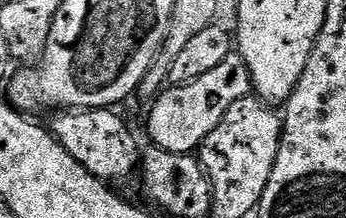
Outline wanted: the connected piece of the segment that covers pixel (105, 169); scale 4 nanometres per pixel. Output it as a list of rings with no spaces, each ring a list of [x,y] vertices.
[[[75,109],[73,111],[58,111],[48,122],[48,128],[56,140],[66,148],[68,155],[76,159],[91,175],[101,181],[115,183],[126,181],[135,176],[140,165],[140,148],[132,130],[126,126],[126,121],[120,114],[108,109]]]

